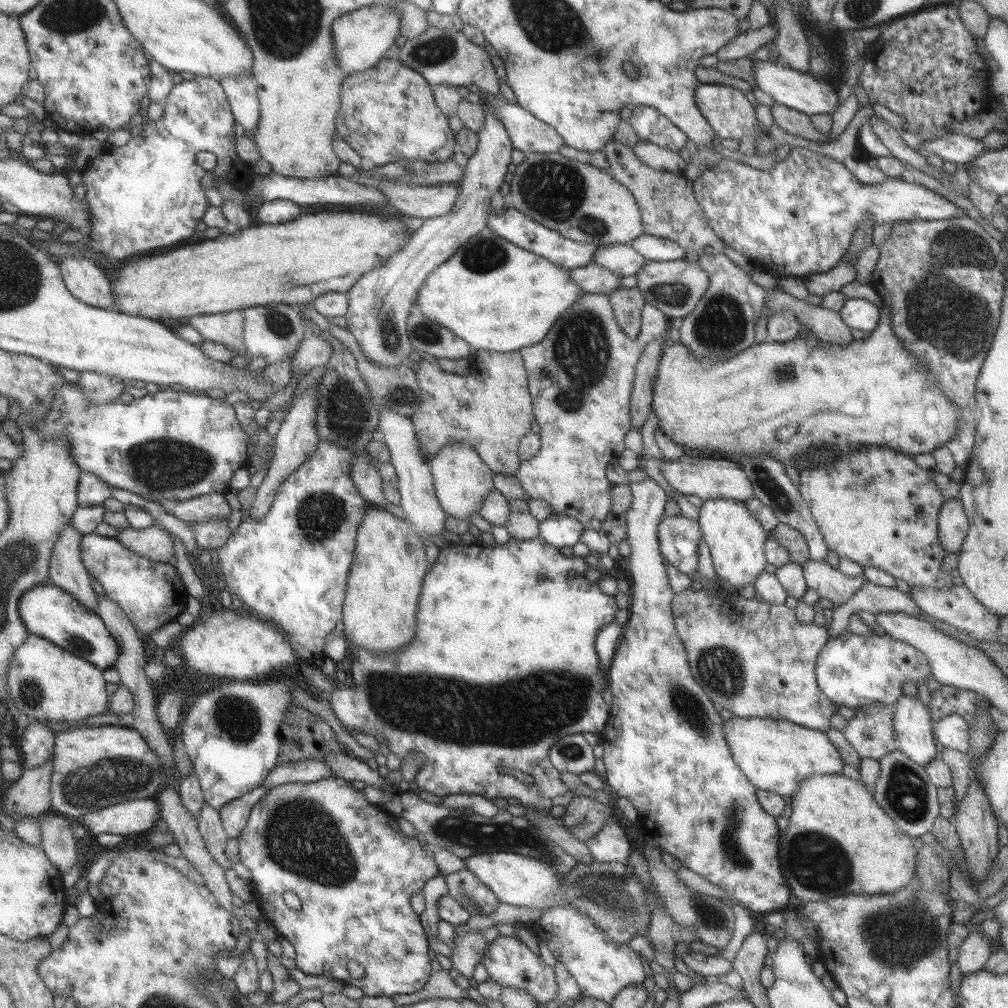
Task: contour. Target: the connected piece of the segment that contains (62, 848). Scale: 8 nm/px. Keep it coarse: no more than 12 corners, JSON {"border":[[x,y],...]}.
{"border":[[51,813],[39,824],[40,847],[61,875],[81,843],[69,820]]}

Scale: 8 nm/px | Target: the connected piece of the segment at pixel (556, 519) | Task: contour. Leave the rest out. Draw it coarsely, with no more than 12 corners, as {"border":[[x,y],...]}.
{"border":[[553,513],[538,522],[538,537],[556,549],[572,547],[584,525]]}

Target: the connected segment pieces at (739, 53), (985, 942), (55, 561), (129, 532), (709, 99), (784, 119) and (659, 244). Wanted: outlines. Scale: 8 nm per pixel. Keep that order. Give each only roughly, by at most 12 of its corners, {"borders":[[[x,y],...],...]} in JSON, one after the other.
{"borders":[[[771,22],[738,34],[715,56],[718,62],[749,57],[773,42]],[[973,928],[958,946],[961,975],[984,968],[991,942]],[[67,523],[51,551],[46,583],[96,612],[80,561],[82,534]],[[156,525],[118,530],[114,539],[153,562],[174,558],[169,535]],[[698,83],[695,106],[720,139],[757,128],[738,88]],[[770,107],[776,126],[808,141],[827,142],[802,112]],[[649,234],[629,244],[645,261],[683,259],[672,240]]]}

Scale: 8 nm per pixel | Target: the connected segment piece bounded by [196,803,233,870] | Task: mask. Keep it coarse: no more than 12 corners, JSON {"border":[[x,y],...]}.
{"border":[[203,803],[196,823],[209,856],[224,870],[228,836],[219,811]]}

